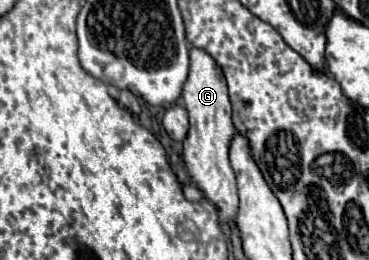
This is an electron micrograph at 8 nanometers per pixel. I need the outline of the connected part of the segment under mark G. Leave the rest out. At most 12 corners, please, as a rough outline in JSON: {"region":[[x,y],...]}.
{"region":[[190,48],[182,92],[190,116],[184,164],[218,206],[238,210],[228,162],[228,84],[216,60]]}

